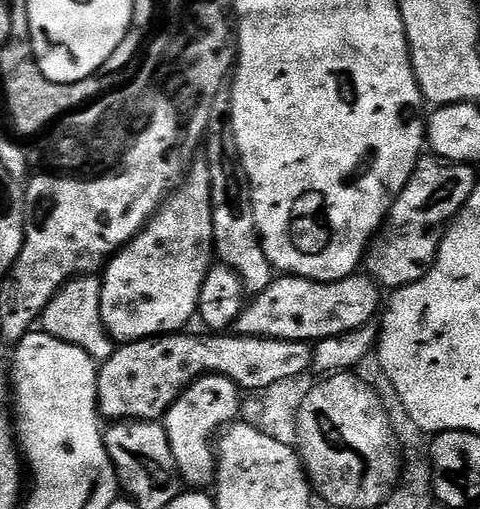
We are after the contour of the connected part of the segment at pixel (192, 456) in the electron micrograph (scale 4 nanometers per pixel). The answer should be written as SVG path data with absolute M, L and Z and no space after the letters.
M202 376L199 380L196 380L192 386L188 386L183 392L182 397L172 405L167 411L164 417L164 423L166 426L166 433L168 434L168 442L172 446L172 454L176 458L176 466L178 467L178 475L180 477L181 483L183 485L189 486L191 489L194 490L202 490L205 489L207 486L205 484L213 485L216 480L216 444L215 440L216 437L225 429L227 426L235 423L239 419L240 413L242 411L244 396L243 393L240 391L237 384L233 384L233 382L227 378L226 376Z

